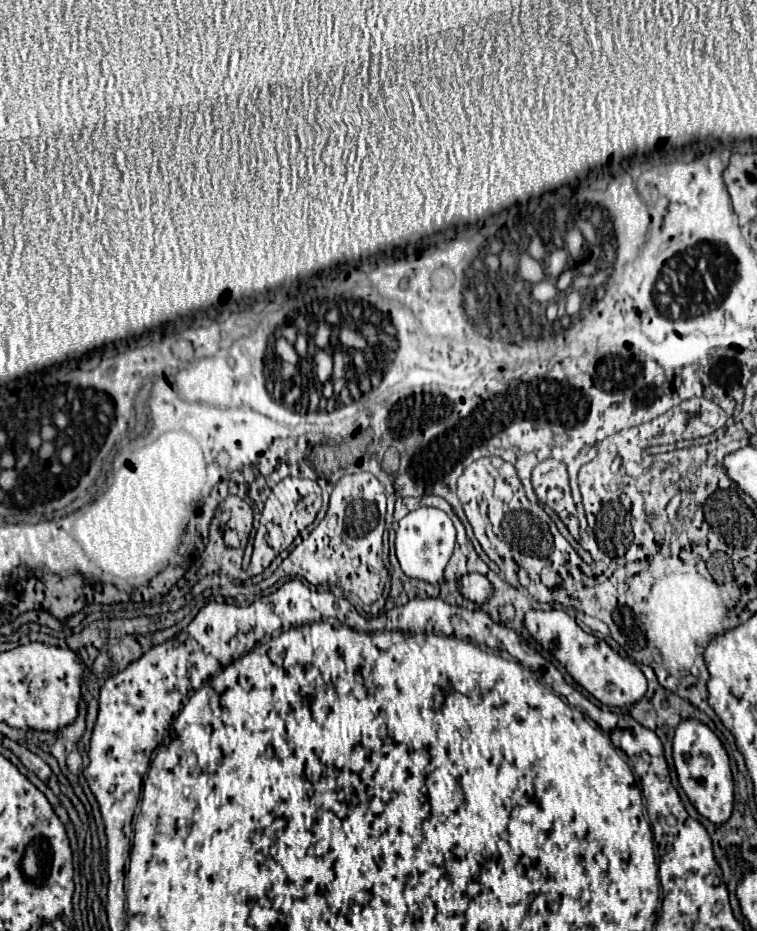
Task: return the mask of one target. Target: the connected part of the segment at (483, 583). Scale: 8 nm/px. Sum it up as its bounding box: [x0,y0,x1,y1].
[459,573,492,604]

